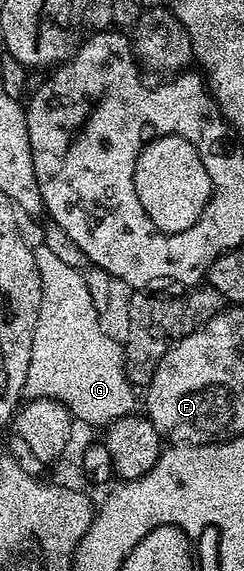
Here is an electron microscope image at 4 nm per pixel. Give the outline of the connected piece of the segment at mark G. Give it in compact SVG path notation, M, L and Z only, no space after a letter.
M44 246L38 247L33 257L41 283L41 309L35 326L35 338L31 342L31 366L27 366L24 395L29 400L51 399L62 402L82 425L108 426L119 418L136 413L139 396L133 393L129 385L131 376L127 371L126 349L122 341L112 340L103 332L84 271L67 266L67 262L55 255L55 250Z

